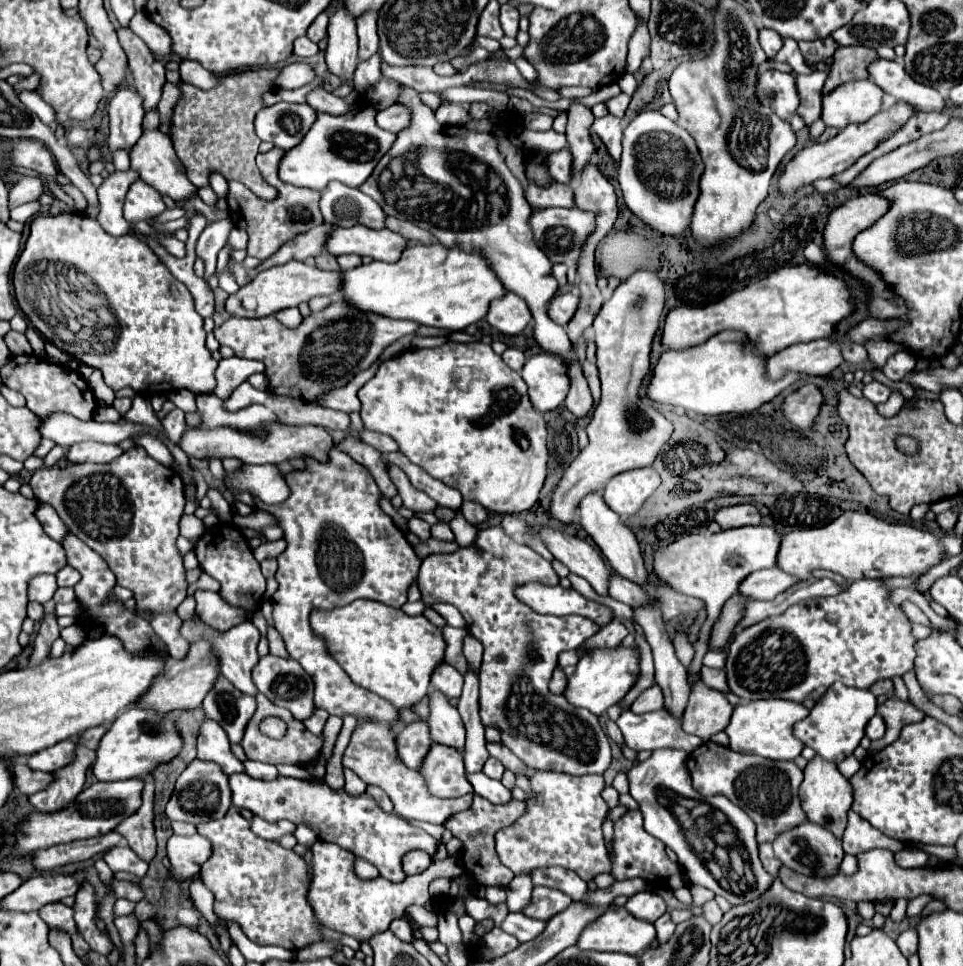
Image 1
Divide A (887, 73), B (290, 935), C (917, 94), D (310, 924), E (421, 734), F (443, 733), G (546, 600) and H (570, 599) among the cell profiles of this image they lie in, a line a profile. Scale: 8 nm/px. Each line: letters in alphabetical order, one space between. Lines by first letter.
A C
B D
E
F
G H

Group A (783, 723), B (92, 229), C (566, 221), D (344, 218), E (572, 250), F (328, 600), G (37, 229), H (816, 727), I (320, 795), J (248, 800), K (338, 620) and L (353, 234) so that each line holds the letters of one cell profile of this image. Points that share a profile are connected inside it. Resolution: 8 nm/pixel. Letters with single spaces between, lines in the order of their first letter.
A
B G
C E
D
F
H
I J
K
L

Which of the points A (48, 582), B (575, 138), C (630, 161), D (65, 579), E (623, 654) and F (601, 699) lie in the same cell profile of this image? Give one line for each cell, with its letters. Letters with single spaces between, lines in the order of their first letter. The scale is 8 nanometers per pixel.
A
B
C
D
E F

